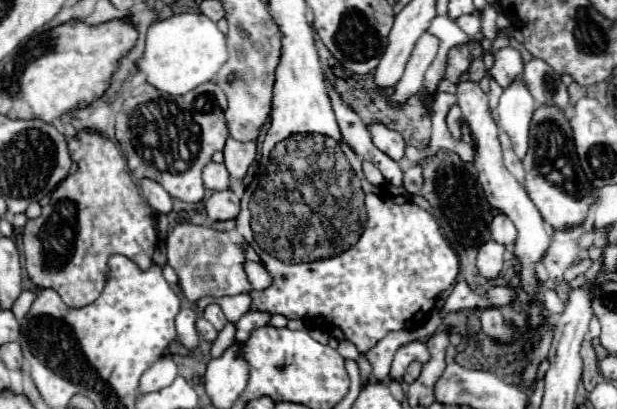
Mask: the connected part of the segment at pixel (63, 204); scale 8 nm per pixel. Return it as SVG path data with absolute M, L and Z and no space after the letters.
M92 130L92 132L78 132L78 138L72 138L72 140L70 140L68 150L70 150L70 158L78 164L78 168L76 168L74 174L68 174L68 176L56 186L56 190L52 192L50 202L42 208L42 216L38 216L38 218L34 218L34 220L28 220L28 224L24 226L24 232L22 232L22 246L24 246L24 256L26 256L26 270L28 270L28 276L32 278L32 282L34 282L36 286L40 286L40 288L52 288L52 290L56 290L56 292L60 294L60 298L64 300L64 304L68 304L70 308L82 308L82 306L92 304L92 302L100 296L100 292L104 290L104 286L106 286L106 282L108 282L108 276L110 276L110 266L108 266L110 256L122 254L122 256L130 258L140 270L148 270L148 268L152 266L152 254L154 254L156 242L158 242L158 236L156 236L156 212L154 212L154 210L148 206L148 202L142 198L138 184L134 182L134 178L132 178L130 172L128 172L128 166L126 166L126 160L124 160L124 154L120 152L120 148L118 148L114 142L110 142L104 134L94 132L94 130Z

